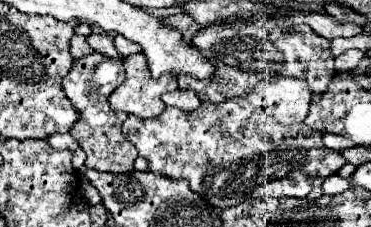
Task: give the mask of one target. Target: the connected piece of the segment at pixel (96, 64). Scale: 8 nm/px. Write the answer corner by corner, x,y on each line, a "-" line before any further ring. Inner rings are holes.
91,53
87,57
79,57
73,61
73,67
63,77
63,91
71,99
71,103
77,105
81,117
69,131
77,141
79,147
87,153
85,165
95,171
107,171
107,173
129,173
133,171
133,163
139,157
137,149
123,137
121,125
128,114
117,112
109,105
109,95
113,89
119,87
119,83
125,81
125,69
121,59
111,59
101,53

